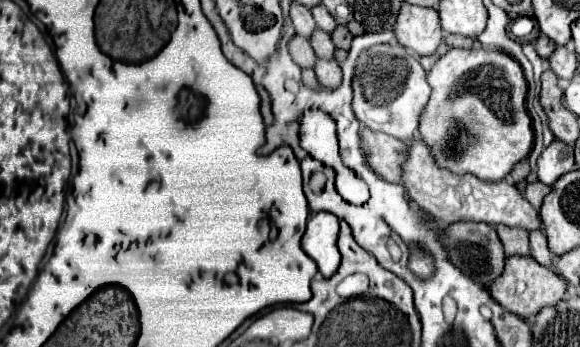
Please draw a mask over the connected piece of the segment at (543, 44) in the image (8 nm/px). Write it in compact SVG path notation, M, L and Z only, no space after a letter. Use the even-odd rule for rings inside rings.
M539 36L537 38L537 42L535 42L535 50L537 50L537 54L541 56L541 58L547 58L547 56L551 56L553 54L553 50L555 50L555 44L547 38L547 36Z

